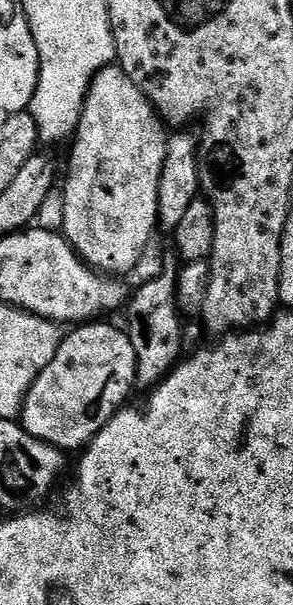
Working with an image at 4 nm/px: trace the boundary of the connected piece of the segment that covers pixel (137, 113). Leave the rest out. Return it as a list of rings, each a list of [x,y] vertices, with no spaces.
[[[117,66],[102,68],[97,73],[87,91],[81,122],[73,137],[73,143],[70,145],[72,146],[71,165],[67,168],[67,185],[63,188],[63,228],[61,227],[62,235],[66,236],[67,241],[75,247],[79,258],[92,268],[104,274],[123,274],[119,272],[131,272],[138,266],[139,259],[142,258],[143,251],[146,250],[147,243],[150,242],[151,235],[154,234],[159,224],[159,179],[163,173],[168,135],[168,129],[160,120],[158,112],[149,102],[149,98],[145,98],[145,94],[141,94],[141,90],[133,86],[133,78],[129,78],[129,74],[125,74]]]

